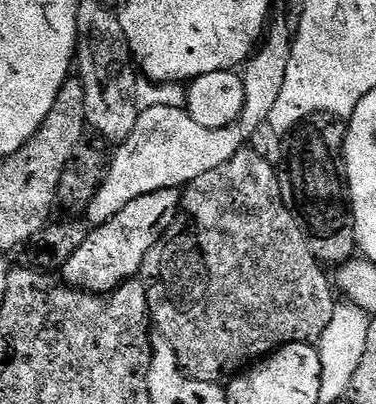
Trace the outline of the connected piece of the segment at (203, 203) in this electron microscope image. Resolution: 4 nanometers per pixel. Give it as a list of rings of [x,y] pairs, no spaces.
[[[243,151],[236,154],[228,163],[220,163],[220,167],[212,167],[212,171],[204,171],[195,181],[185,186],[180,193],[180,208],[174,214],[173,221],[166,226],[164,235],[148,251],[148,255],[142,264],[141,280],[146,286],[146,302],[150,308],[149,320],[158,328],[160,336],[166,340],[168,348],[174,352],[178,365],[185,376],[193,381],[204,383],[222,383],[227,379],[243,372],[251,363],[271,354],[284,345],[297,345],[310,343],[317,339],[333,317],[336,308],[335,292],[323,266],[308,251],[306,234],[303,226],[299,224],[293,213],[282,202],[282,186],[278,184],[279,170],[274,169],[258,153]]]

